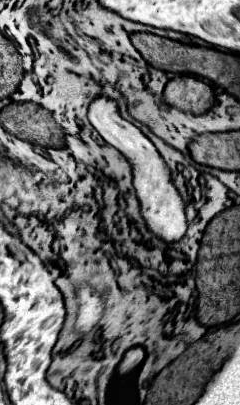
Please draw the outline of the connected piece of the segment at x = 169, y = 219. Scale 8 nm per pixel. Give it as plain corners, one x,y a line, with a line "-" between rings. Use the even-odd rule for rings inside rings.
99,96
91,102
89,108
89,122
93,124
93,128
101,134
101,138
111,144
113,148
117,148
127,162
133,168
133,186
137,192
137,200
141,204
141,216
145,220
147,230
157,236
159,240
173,244
179,242
185,232
187,232
187,218
185,218
185,202
177,190
177,186
171,180
171,170
165,164
165,160
161,158
161,154
157,152
157,148
153,146
153,142
131,122
125,122
119,116
119,110
115,106
113,100

